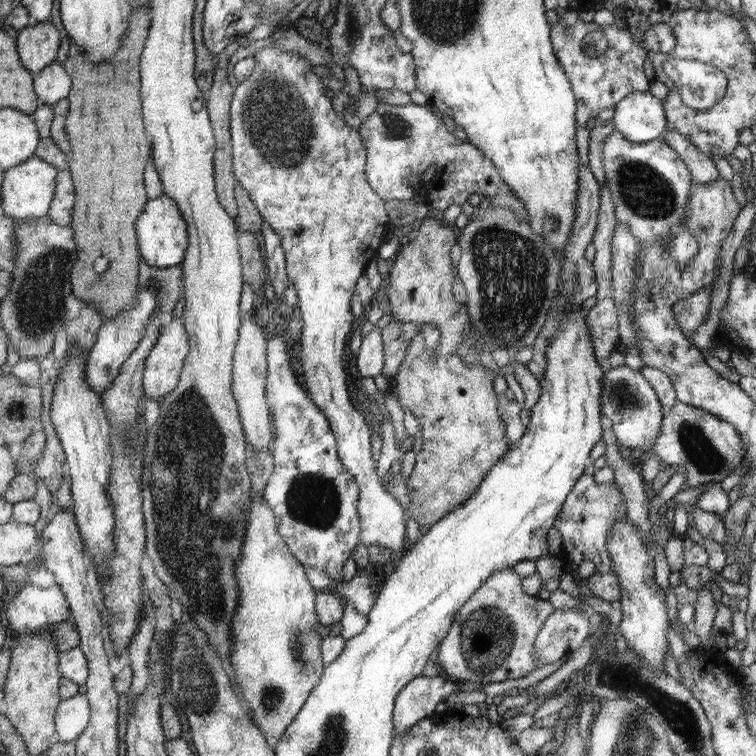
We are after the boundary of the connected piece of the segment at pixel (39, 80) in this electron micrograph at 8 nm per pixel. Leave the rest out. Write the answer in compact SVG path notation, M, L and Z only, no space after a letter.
M54 62L42 72L34 74L34 86L40 103L51 105L71 94L72 81L64 68Z

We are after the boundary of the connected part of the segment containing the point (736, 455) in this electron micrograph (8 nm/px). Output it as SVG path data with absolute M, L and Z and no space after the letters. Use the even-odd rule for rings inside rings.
M676 401L668 416L663 419L661 434L652 453L667 465L682 466L689 487L694 488L707 482L721 482L732 474L734 468L742 464L743 440L735 425L720 420L704 409Z

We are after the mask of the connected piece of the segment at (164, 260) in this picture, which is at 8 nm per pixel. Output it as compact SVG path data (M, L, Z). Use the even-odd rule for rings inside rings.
M162 194L145 204L144 216L140 216L140 224L136 224L136 236L140 236L139 252L144 252L144 262L150 266L175 267L186 258L187 223L183 220L183 213L179 211L176 201L171 197Z

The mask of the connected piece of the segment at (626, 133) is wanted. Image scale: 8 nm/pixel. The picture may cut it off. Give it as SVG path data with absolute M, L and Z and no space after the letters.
M634 92L616 105L614 130L633 143L660 138L667 129L666 106L651 92Z

